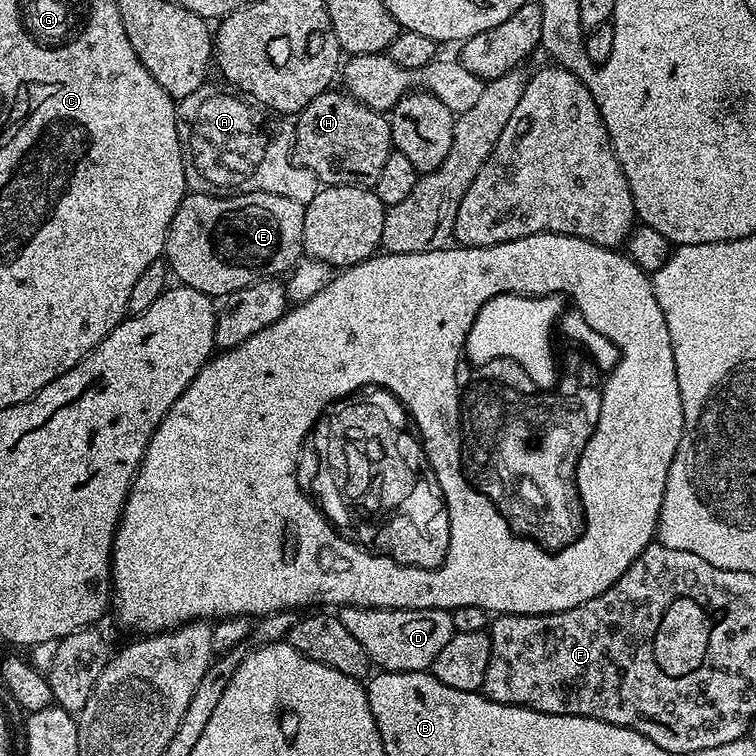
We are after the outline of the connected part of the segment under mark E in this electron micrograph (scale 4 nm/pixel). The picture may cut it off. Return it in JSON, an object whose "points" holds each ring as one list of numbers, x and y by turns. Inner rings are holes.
{"points":[[189,191,168,227,163,259,185,288,223,298,259,280,279,277,304,256,304,205,278,194,251,192,241,196,207,196]]}

